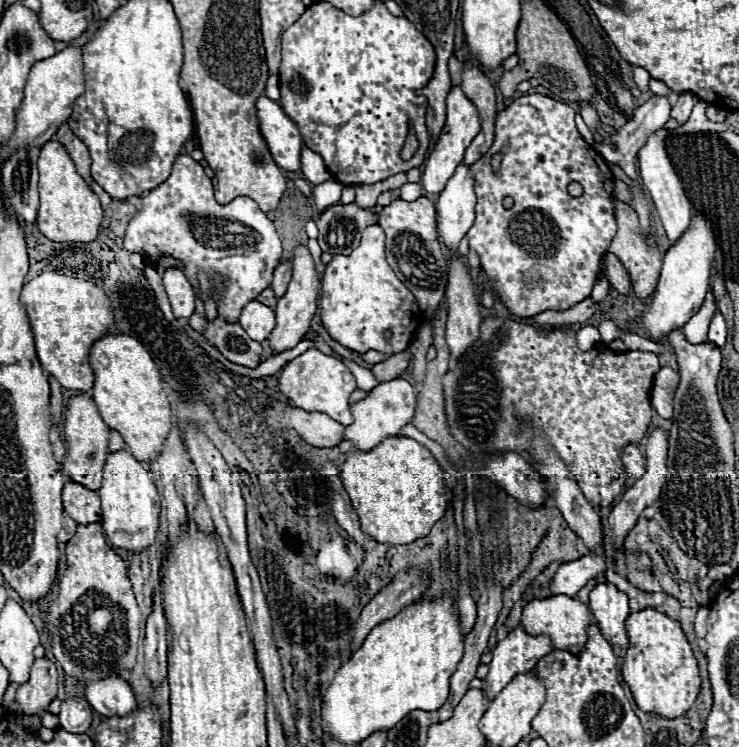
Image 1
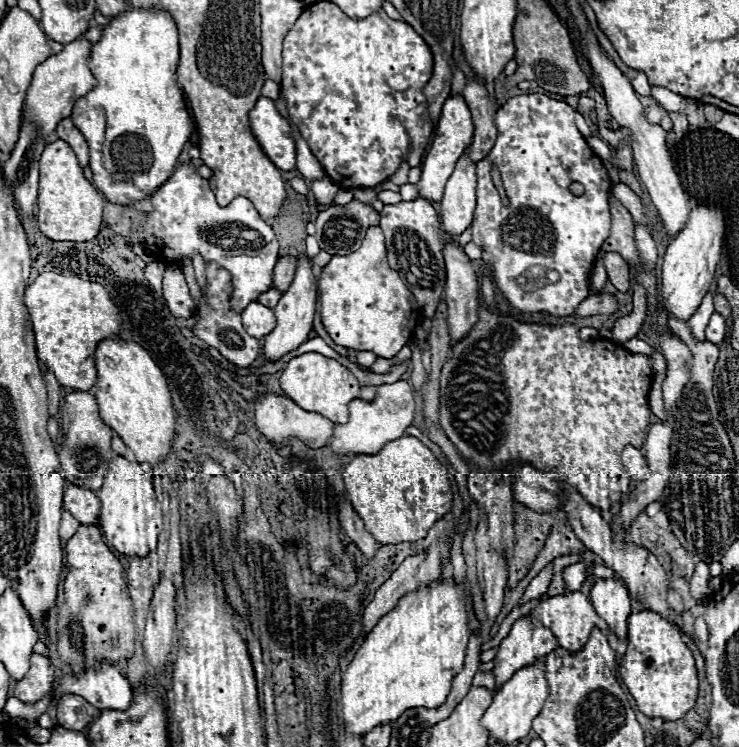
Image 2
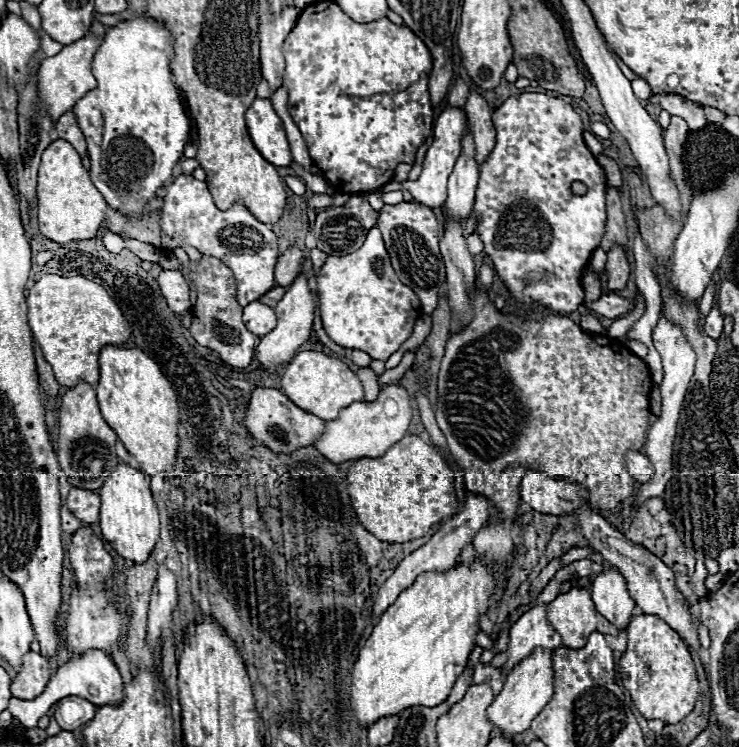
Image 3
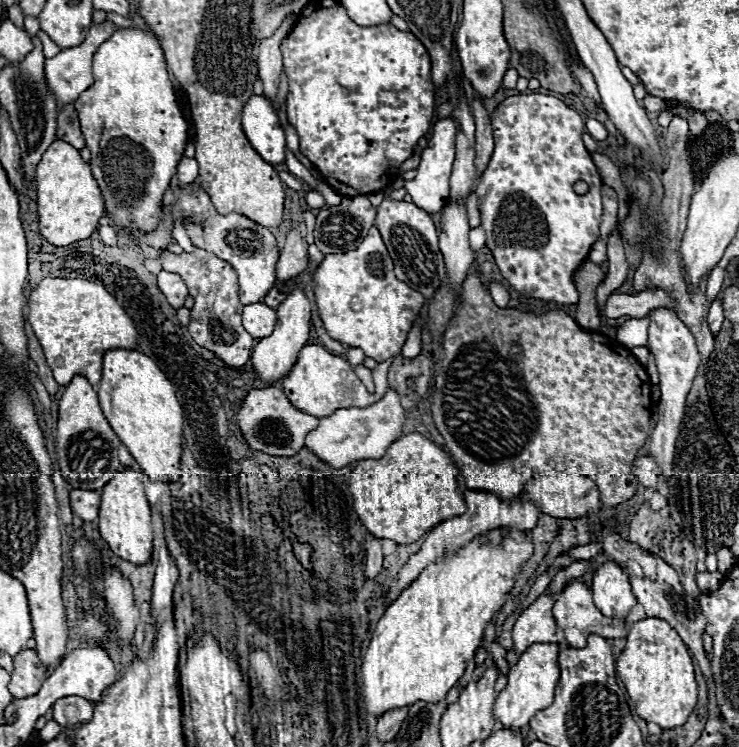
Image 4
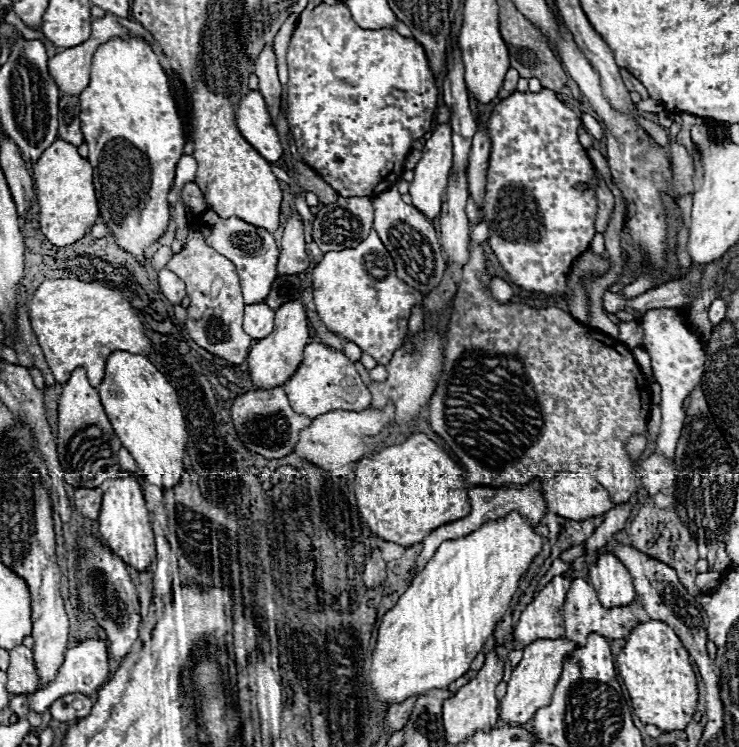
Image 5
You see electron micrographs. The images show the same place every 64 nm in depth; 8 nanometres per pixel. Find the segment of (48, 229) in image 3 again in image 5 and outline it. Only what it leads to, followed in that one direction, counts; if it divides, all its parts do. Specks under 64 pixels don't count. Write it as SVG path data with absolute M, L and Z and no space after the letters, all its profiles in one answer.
M56 140L32 166L36 180L36 196L39 206L39 224L48 242L54 246L70 246L84 238L100 216L96 190L92 182L92 166L84 160L76 146Z

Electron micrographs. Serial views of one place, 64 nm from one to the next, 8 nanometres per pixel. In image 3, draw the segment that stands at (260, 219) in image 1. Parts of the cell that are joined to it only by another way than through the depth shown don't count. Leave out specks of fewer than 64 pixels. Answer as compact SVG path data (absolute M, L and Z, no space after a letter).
M180 174L164 186L162 208L160 208L160 250L172 252L180 248L180 240L198 248L204 256L214 256L222 260L236 278L236 298L240 306L258 300L262 292L274 288L274 264L278 260L278 240L270 226L262 224L242 202L232 204L228 210L218 210L206 182L196 180L190 174Z

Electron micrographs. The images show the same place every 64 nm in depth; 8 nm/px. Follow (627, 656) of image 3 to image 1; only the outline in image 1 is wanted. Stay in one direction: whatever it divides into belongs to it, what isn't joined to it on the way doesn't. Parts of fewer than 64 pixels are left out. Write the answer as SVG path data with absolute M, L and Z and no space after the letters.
M644 608L626 618L626 634L630 644L622 666L622 676L636 706L658 716L682 716L682 712L686 712L698 696L700 676L698 662L680 622L654 608Z

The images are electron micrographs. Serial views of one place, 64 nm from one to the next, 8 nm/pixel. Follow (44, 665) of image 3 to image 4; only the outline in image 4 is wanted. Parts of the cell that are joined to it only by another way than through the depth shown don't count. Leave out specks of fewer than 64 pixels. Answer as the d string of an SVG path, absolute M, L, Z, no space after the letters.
M22 650L14 658L14 672L8 684L10 694L14 698L34 696L42 688L46 678L48 678L48 672L46 672L46 666L38 660L38 654L34 650Z

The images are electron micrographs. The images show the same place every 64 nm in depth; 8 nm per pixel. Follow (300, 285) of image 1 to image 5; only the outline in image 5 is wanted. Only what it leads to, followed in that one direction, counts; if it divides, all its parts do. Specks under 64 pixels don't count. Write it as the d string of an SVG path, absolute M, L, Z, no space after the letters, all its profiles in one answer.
M290 300L290 302L282 304L276 310L272 334L258 340L248 354L252 382L264 390L282 386L290 378L290 372L294 372L294 368L298 368L298 360L302 360L302 348L308 344L308 338L310 338L310 330L308 330L308 316L306 316L304 302Z

